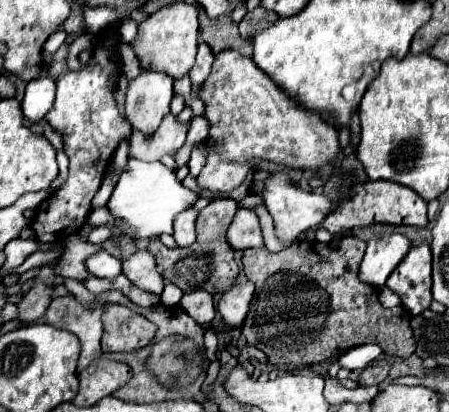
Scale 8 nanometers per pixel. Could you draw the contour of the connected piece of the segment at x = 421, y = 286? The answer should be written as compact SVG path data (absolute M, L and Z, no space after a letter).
M426 244L413 246L406 253L406 257L400 261L400 265L394 269L394 273L390 273L386 287L392 289L402 299L402 305L412 315L420 315L422 311L426 311L432 301L432 251L430 246Z

